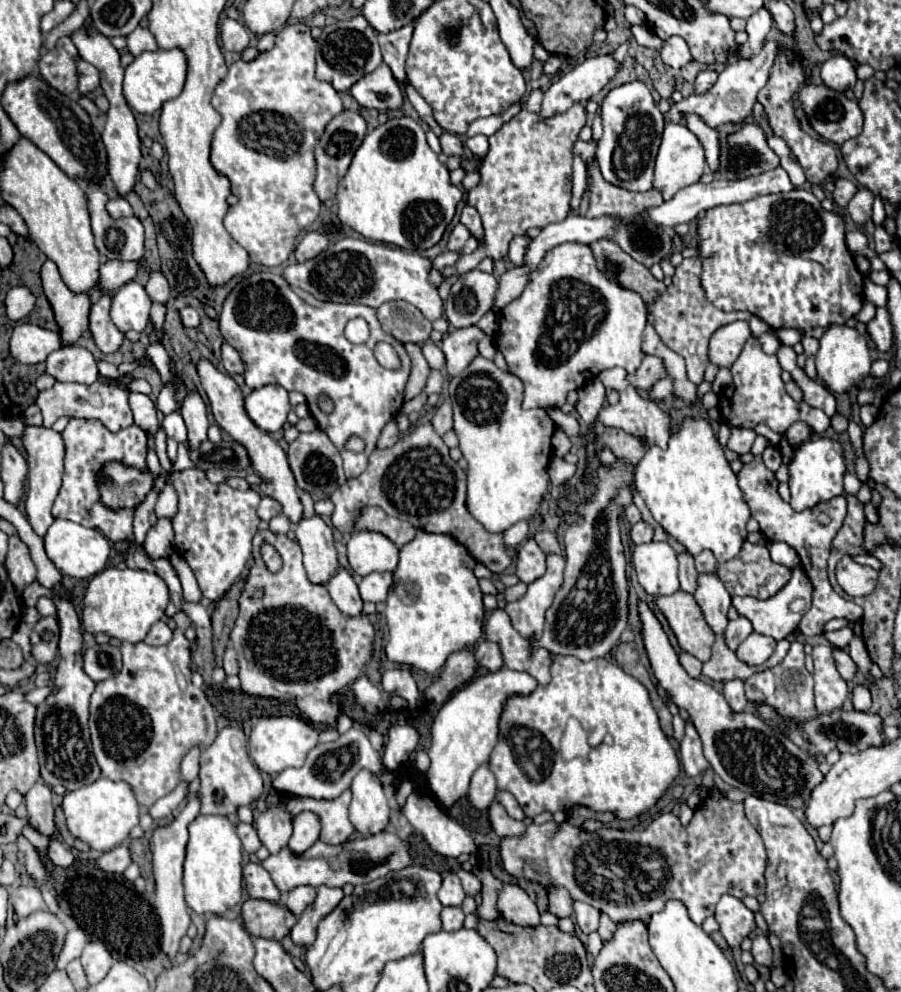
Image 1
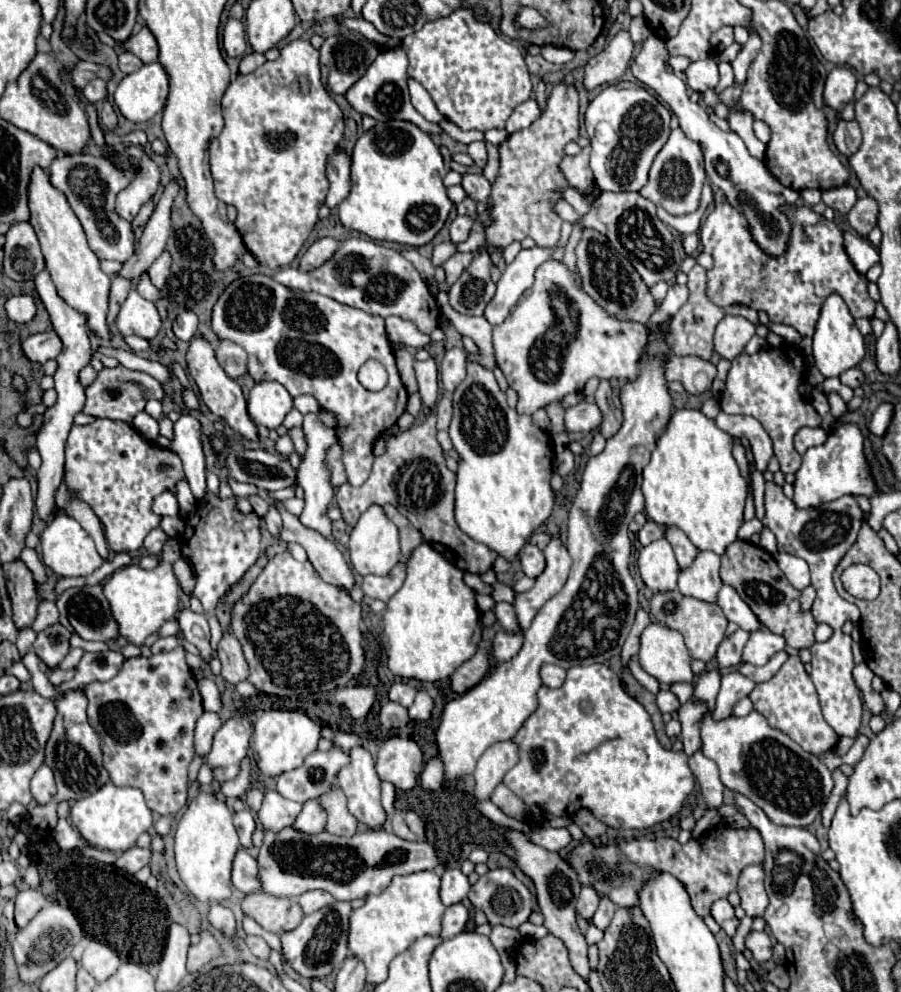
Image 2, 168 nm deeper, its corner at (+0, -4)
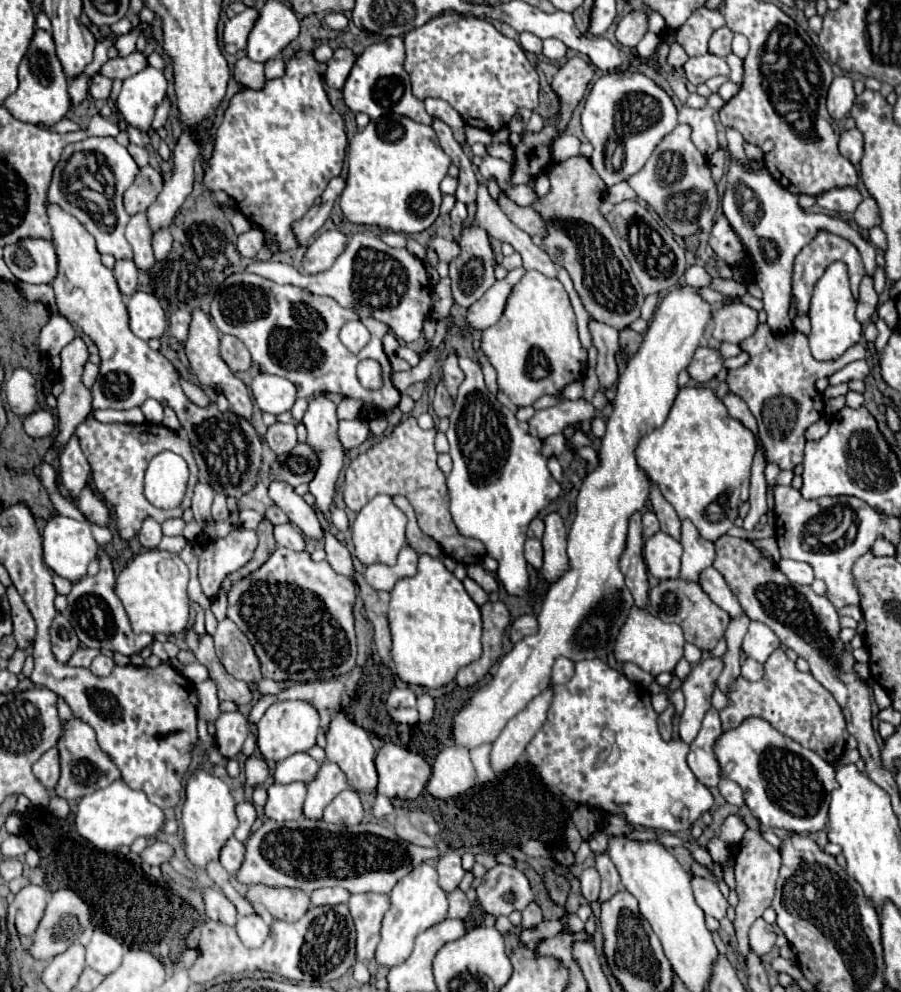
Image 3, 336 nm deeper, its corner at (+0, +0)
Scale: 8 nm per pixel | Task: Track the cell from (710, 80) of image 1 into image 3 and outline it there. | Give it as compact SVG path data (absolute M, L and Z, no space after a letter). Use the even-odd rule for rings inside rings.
M705 54L705 56L695 56L695 58L689 58L685 62L685 74L687 74L687 80L691 84L703 84L707 82L709 78L717 76L717 74L723 74L723 76L729 76L729 66L723 58L715 56L715 54Z

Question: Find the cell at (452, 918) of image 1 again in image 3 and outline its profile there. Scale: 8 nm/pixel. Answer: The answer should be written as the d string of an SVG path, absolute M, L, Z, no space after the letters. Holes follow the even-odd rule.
M457 888L451 894L447 894L447 898L449 898L449 914L447 914L447 918L465 920L467 914L469 914L469 910L471 910L471 904L469 904L467 896Z

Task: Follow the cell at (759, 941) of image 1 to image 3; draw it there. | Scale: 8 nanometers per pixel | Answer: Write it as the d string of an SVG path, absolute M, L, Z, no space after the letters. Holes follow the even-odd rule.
M757 918L749 928L749 944L751 944L751 950L755 950L755 954L759 956L767 954L775 946L773 926L767 924L763 918Z

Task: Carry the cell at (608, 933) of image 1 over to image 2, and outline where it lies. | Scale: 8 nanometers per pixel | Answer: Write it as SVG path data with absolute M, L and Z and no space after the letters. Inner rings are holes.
M603 896L601 902L599 902L597 912L593 914L593 924L595 924L599 930L605 930L605 928L609 926L609 922L611 922L615 910L617 910L617 906L615 906L607 896Z

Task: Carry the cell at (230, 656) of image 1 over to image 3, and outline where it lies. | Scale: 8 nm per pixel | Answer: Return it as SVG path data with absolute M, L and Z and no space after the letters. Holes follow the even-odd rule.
M229 618L219 622L213 638L217 658L233 678L243 682L257 682L259 678L263 678L253 646L249 644L247 636L235 626L235 622L231 622Z

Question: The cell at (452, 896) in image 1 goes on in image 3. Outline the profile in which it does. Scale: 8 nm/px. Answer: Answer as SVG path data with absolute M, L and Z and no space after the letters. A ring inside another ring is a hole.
M445 852L437 862L437 872L439 872L439 886L447 894L453 892L465 876L465 872L461 868L461 856L455 852Z

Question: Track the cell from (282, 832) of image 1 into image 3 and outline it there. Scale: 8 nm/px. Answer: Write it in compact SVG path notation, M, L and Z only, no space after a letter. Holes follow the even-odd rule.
M303 782L293 784L271 784L267 788L267 804L265 816L271 820L297 820L303 814L303 800L305 800L307 786Z

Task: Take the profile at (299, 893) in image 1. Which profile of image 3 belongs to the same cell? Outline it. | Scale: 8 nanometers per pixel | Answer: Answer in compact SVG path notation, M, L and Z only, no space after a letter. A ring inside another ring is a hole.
M319 888L319 890L313 890L309 898L313 906L335 906L335 904L347 902L349 896L351 894L343 888Z

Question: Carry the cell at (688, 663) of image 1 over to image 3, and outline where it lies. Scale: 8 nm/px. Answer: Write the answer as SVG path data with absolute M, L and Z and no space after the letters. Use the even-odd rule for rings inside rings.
M633 606L627 622L623 624L623 628L617 636L615 658L621 664L623 662L633 662L641 670L649 672L651 676L657 676L661 672L673 672L675 670L677 662L683 658L683 644L685 644L685 640L683 640L681 626L667 624L661 618L651 616L647 610L639 610L637 606Z

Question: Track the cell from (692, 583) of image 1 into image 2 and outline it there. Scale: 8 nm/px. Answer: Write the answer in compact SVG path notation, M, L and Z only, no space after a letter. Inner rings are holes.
M667 526L665 528L665 538L669 540L669 544L673 546L673 552L677 556L679 566L689 566L695 560L697 548L689 542L689 538L683 534L683 530L679 530L677 526Z

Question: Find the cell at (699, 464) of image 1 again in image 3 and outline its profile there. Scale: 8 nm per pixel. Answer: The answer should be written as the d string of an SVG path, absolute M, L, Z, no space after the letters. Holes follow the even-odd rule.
M701 386L681 388L663 426L655 428L645 438L641 438L637 446L637 462L641 470L647 474L649 482L659 486L663 498L679 514L679 520L691 520L699 534L711 542L717 542L721 536L727 534L727 530L739 516L739 506L749 498L749 470L753 454L753 434L745 426L741 426L741 422L727 414L725 404L715 398L713 390Z

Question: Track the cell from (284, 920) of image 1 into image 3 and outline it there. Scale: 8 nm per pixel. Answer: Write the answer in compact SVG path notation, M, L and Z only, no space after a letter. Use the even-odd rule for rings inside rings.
M263 884L249 886L247 900L253 904L255 902L263 904L273 918L285 920L285 922L297 922L311 906L309 894L305 894L303 890L269 888Z

